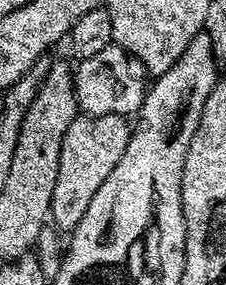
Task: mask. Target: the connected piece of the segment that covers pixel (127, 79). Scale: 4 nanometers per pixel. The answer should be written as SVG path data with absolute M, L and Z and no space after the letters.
M111 44L104 52L88 56L74 70L74 95L83 115L102 118L105 114L137 115L144 104L148 89L146 69L124 48Z

